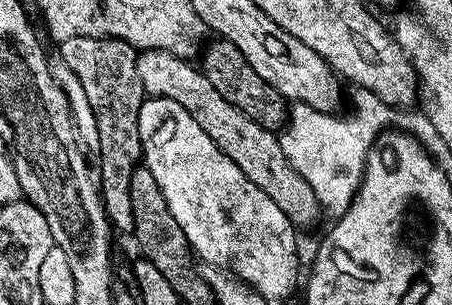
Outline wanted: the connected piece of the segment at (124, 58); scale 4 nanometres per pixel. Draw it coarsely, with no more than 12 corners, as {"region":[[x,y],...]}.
{"region":[[72,37],[59,56],[94,111],[98,185],[113,230],[135,225],[131,175],[146,97],[137,48]]}

